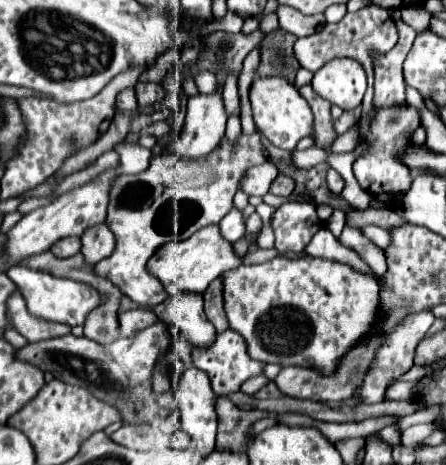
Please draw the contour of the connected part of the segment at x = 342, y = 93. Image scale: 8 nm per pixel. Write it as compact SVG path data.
M336 58L314 74L312 86L330 104L354 110L362 104L366 92L366 72L356 60Z

